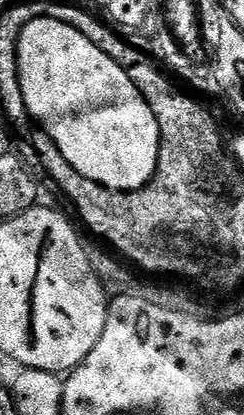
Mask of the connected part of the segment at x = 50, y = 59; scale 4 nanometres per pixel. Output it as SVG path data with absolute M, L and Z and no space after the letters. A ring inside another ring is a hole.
M57 18L30 20L30 24L26 24L26 28L22 28L22 36L18 40L18 76L22 84L22 96L26 100L28 113L52 137L54 144L58 144L62 156L66 156L66 160L70 160L70 164L74 164L78 173L94 180L99 186L105 186L108 190L140 190L152 179L160 155L160 124L152 109L146 104L146 100L138 92L138 88L134 88L131 73L125 67L119 66L115 57L109 51L101 48L99 41L82 36L82 32L78 32L78 28L74 28L70 24L62 24L62 20Z

